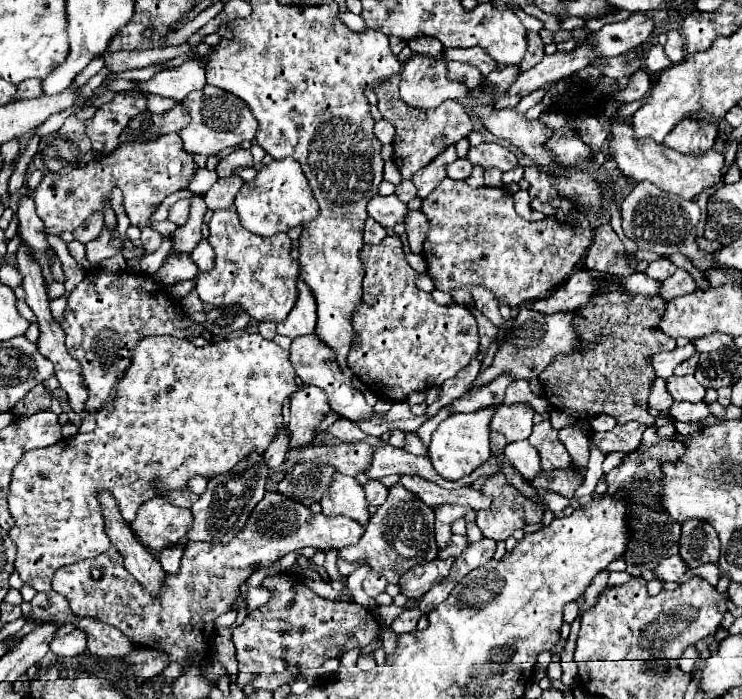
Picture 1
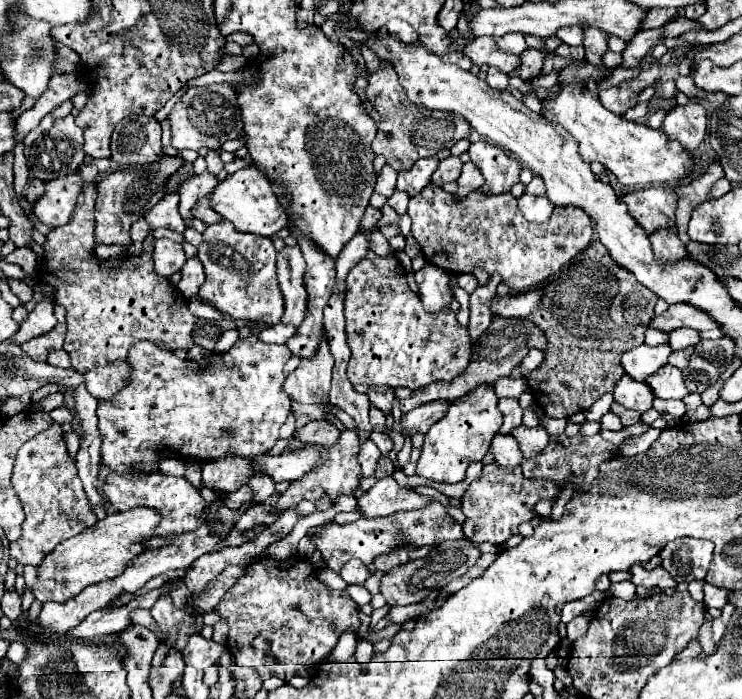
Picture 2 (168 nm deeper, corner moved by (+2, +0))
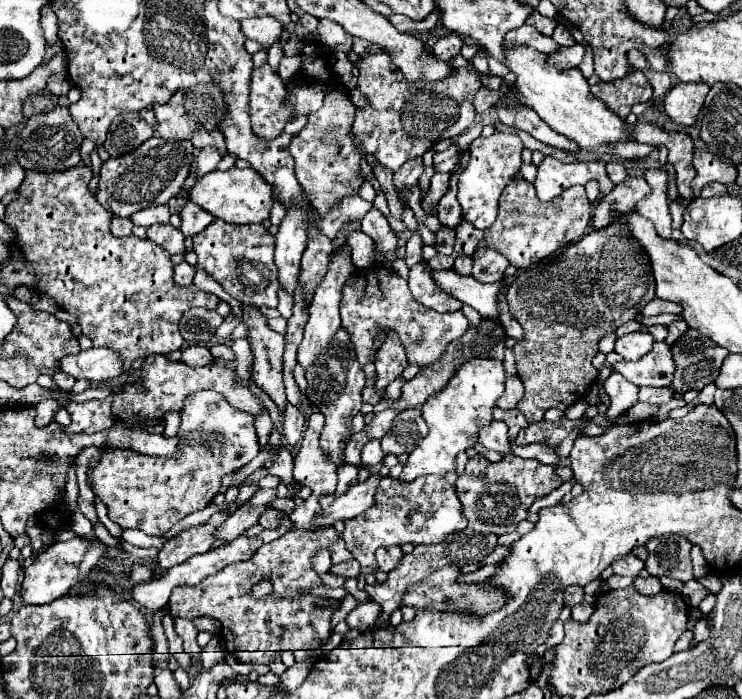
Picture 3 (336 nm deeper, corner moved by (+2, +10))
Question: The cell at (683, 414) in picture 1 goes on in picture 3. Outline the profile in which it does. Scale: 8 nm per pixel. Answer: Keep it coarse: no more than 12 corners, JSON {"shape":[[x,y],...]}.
{"shape":[[641,388],[639,402],[667,404],[673,388]]}

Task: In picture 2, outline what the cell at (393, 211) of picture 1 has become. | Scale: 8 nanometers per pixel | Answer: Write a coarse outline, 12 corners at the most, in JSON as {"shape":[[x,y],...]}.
{"shape":[[367,206],[361,228],[371,232],[377,228],[381,210]]}

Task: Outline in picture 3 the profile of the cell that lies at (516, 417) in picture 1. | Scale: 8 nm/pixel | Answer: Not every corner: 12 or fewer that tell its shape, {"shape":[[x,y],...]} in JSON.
{"shape":[[509,376],[497,400],[501,410],[517,408],[523,398],[519,376]]}

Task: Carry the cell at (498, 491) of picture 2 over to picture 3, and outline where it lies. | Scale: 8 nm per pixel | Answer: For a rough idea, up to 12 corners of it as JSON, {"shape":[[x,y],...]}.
{"shape":[[475,456],[455,488],[469,528],[501,536],[563,480],[539,460]]}

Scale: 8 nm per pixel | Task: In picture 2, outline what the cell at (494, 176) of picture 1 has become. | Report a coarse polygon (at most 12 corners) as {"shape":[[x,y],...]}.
{"shape":[[473,162],[463,164],[453,198],[463,200],[483,184]]}

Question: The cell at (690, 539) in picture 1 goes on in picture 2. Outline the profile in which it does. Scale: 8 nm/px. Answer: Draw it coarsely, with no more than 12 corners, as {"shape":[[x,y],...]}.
{"shape":[[679,538],[657,556],[677,582],[705,578],[713,542]]}

